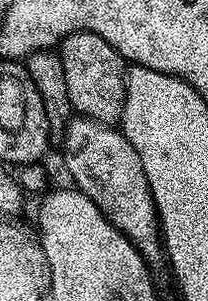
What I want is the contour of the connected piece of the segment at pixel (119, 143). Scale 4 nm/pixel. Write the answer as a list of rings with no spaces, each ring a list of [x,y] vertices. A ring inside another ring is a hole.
[[[74,117],[65,124],[63,142],[65,142],[65,167],[69,170],[70,177],[73,178],[72,186],[87,197],[91,197],[95,205],[99,205],[103,217],[107,217],[107,221],[111,221],[115,229],[122,231],[136,245],[146,263],[164,264],[166,258],[161,242],[161,225],[157,221],[155,201],[151,197],[151,185],[147,185],[147,173],[143,173],[139,153],[135,153],[131,141],[127,141],[127,137],[116,126],[100,123],[94,119]]]

